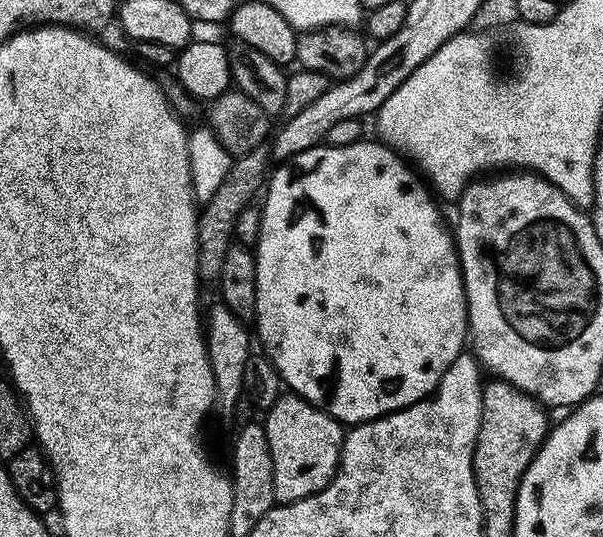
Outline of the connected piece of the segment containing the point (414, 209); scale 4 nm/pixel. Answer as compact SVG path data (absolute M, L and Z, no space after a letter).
M363 139L351 145L321 143L281 162L277 166L279 169L275 173L273 170L269 178L268 188L264 193L266 202L260 205L262 226L258 228L254 254L256 307L253 320L258 321L256 341L257 344L258 341L262 344L261 352L274 364L287 390L293 391L311 405L317 405L325 413L350 427L376 420L399 409L406 409L429 397L437 388L441 377L448 371L448 367L464 353L468 345L466 287L462 283L462 267L455 238L451 230L450 233L446 230L442 213L434 206L435 198L424 184L423 178L418 178L398 158L401 156L389 144L378 139L373 140Z

